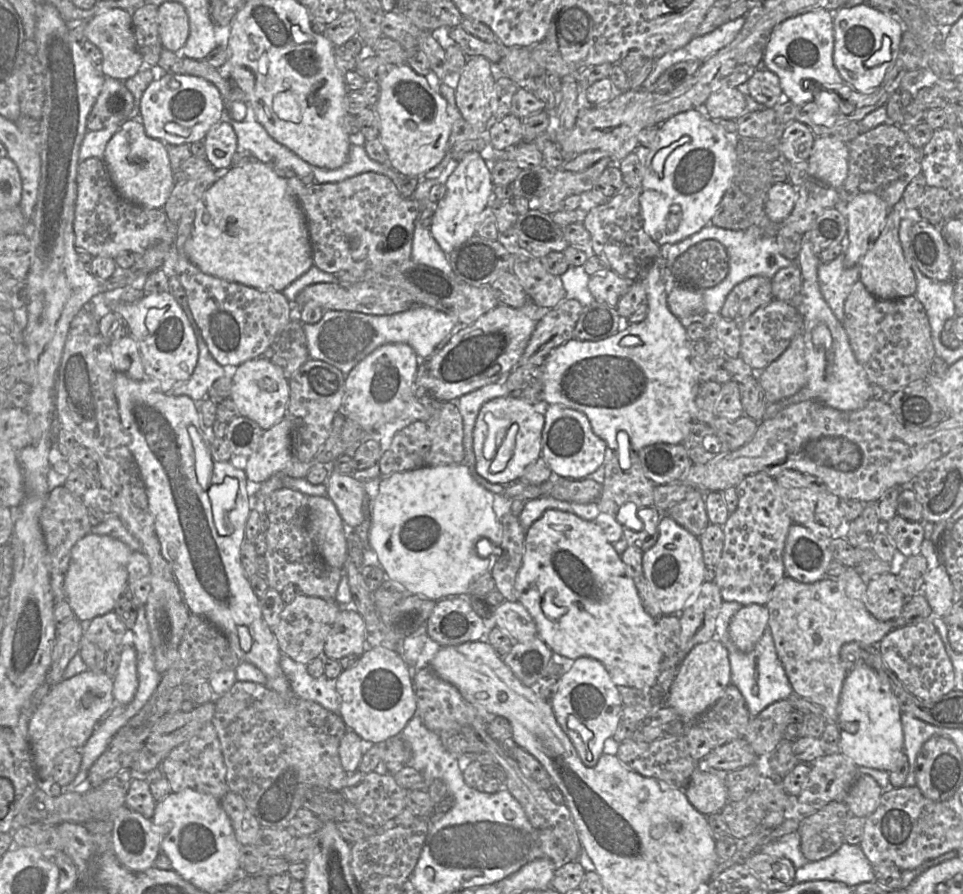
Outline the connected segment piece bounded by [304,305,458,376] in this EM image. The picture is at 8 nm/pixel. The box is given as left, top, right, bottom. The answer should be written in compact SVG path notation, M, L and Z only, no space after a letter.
M416 305L391 315L327 310L319 322L304 324L304 331L309 358L327 362L347 376L360 361L384 344L408 344L420 361L426 360L457 325L458 319L455 315Z

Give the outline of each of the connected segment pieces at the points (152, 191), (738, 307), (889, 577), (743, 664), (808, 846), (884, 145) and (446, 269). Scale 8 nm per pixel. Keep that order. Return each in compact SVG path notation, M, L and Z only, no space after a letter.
M139 116L126 120L109 140L104 162L117 192L126 200L147 208L164 208L174 179L166 145L149 137Z
M752 276L731 290L720 315L741 325L759 307L766 305L772 299L772 281L763 276Z
M894 573L879 574L866 583L864 603L867 611L878 621L896 619L906 599Z
M723 601L716 618L715 637L720 640L728 650L730 681L743 696L750 715L755 717L770 704L779 700L788 699L792 695L793 690L784 667L777 656L769 627L765 630L755 648L748 653L740 651L730 639L729 623L741 607L742 605L738 602Z
M844 801L830 802L800 821L800 848L808 861L834 854L845 842L845 823L850 816Z
M890 121L881 124L871 130L860 133L849 144L848 176L842 188L839 190L839 200L836 208L844 214L844 209L857 195L872 192L882 198L891 209L902 200L903 193L908 184L922 172L923 150L914 147L908 140L907 134L899 125Z
M419 216L415 219L411 249L411 259L419 264L427 265L441 272L452 275L448 254L439 247L428 228L424 227Z

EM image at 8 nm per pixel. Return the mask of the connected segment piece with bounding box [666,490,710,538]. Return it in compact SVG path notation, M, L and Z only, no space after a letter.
M699 490L688 493L684 500L673 505L666 513L698 538L710 523L706 512L704 494Z

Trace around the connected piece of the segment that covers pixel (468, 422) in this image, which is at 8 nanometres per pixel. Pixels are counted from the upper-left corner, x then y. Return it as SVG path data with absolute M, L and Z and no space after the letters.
M507 381L496 382L484 387L481 387L475 391L463 395L456 401L456 405L463 419L463 429L464 429L464 462L471 475L476 479L478 473L476 471L476 461L473 447L473 434L475 423L482 406L498 397L508 396Z

